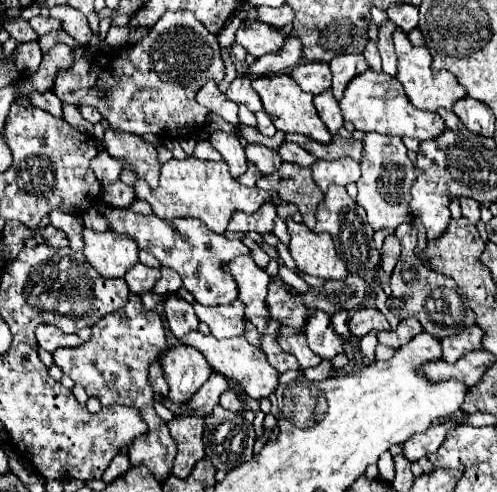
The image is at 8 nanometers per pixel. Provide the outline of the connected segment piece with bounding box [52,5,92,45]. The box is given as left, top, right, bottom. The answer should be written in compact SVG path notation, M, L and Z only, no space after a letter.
M54 7L52 9L54 17L62 23L62 29L72 35L80 45L88 45L90 37L92 37L92 31L88 27L88 21L86 21L86 15L80 13L78 9L72 9L72 7Z

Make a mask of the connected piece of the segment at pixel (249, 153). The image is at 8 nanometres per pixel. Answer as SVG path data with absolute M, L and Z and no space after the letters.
M246 145L246 157L248 161L252 161L264 175L274 173L282 161L280 155L274 149L268 149L264 145Z

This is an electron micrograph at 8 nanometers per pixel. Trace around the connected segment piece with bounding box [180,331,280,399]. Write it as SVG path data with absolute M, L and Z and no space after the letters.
M190 331L188 337L180 339L180 343L198 349L218 373L222 373L222 375L234 379L236 383L240 383L242 389L246 391L246 395L252 397L252 399L270 397L276 391L276 387L278 387L278 377L280 375L276 373L276 369L272 369L272 365L264 357L264 353L260 353L260 347L250 345L244 337L216 339L212 335L202 335L200 331Z

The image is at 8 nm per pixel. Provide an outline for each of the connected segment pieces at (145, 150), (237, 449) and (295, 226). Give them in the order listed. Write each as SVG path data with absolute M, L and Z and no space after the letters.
M108 127L104 133L104 147L112 157L120 159L122 163L130 163L136 171L136 177L144 179L152 189L156 189L160 163L156 147L152 143L144 141L140 135Z
M216 405L204 421L202 441L206 457L216 465L216 469L228 473L252 459L252 447L256 441L252 423L242 419L238 413L222 409L220 405Z
M286 219L286 225L290 235L288 249L300 271L322 279L344 279L348 275L330 233L314 233L294 219Z

